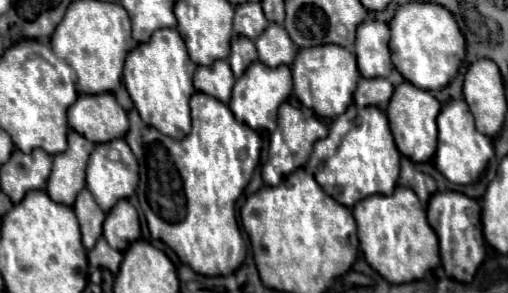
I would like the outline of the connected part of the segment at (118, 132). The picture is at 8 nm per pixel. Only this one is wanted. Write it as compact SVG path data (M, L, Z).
M112 93L80 95L68 109L68 125L92 143L108 143L126 135L128 117Z

